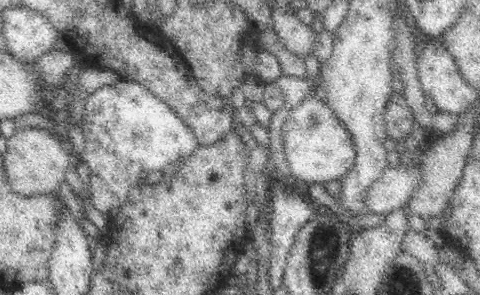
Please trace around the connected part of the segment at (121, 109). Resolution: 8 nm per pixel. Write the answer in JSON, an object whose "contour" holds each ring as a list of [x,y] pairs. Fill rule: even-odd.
{"contour":[[[121,79],[119,84],[98,88],[94,94],[90,94],[90,96],[85,99],[84,108],[84,116],[81,119],[80,124],[84,130],[85,146],[83,149],[84,154],[79,156],[82,158],[84,164],[88,166],[88,170],[90,171],[90,180],[88,180],[87,184],[88,197],[90,197],[90,202],[96,210],[99,210],[104,216],[110,216],[108,218],[109,221],[117,210],[126,205],[130,192],[134,191],[134,188],[136,188],[150,172],[158,172],[158,170],[162,171],[166,166],[180,165],[184,160],[188,160],[188,158],[190,158],[190,156],[192,156],[192,154],[194,154],[201,146],[200,141],[198,141],[197,137],[194,135],[194,132],[180,119],[180,116],[178,116],[176,112],[173,112],[168,105],[164,105],[164,103],[156,99],[156,97],[152,96],[150,92],[146,91],[146,88],[138,86],[138,82]]]}

